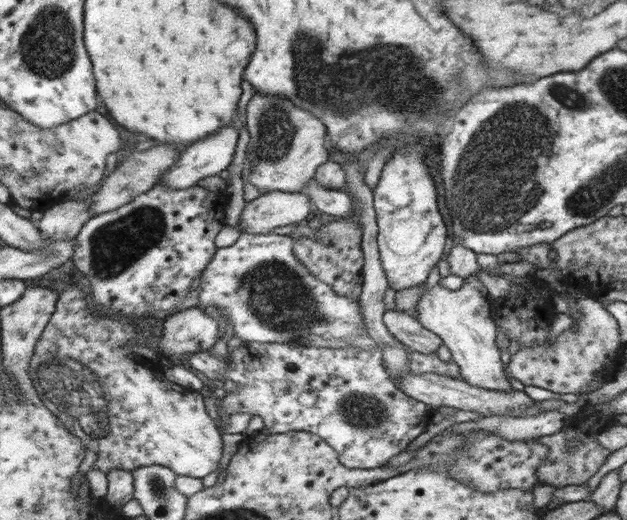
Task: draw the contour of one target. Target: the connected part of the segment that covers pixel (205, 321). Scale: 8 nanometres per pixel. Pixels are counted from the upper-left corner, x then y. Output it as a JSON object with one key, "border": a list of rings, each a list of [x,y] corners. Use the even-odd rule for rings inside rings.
{"border":[[[201,307],[175,312],[163,325],[164,334],[157,341],[159,357],[183,357],[185,354],[209,350],[218,340],[217,321]]]}

